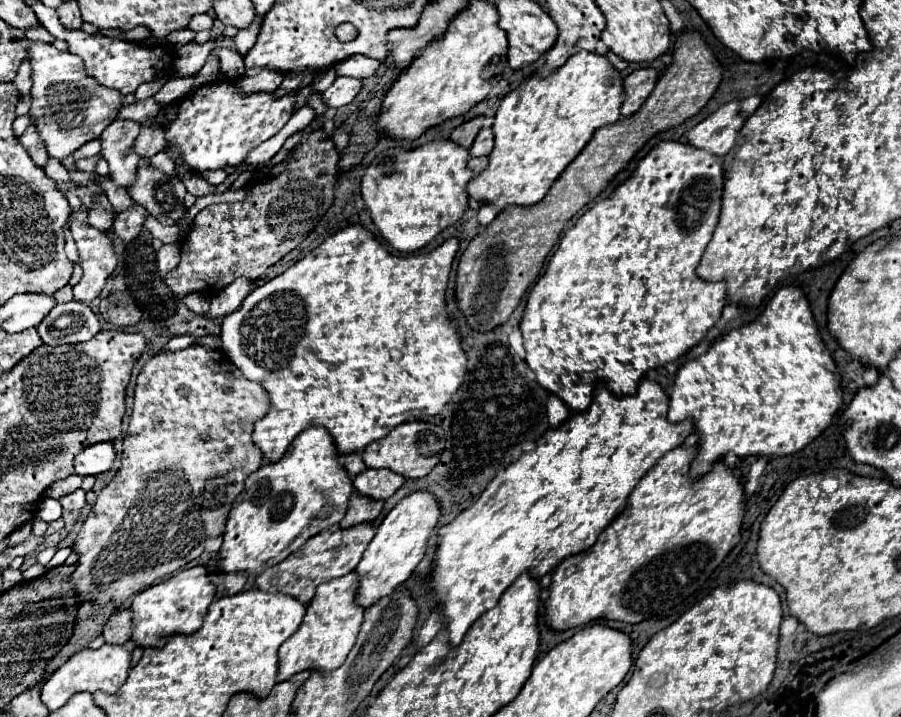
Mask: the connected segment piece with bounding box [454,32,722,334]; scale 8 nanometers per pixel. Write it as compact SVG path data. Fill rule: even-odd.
M684 32L674 46L672 64L634 116L596 130L588 146L566 166L542 202L530 208L508 206L468 244L458 264L454 294L458 310L472 330L486 334L502 326L520 304L524 292L538 280L544 260L558 242L568 220L592 202L650 138L696 116L712 98L722 80L722 68L708 44L700 34Z

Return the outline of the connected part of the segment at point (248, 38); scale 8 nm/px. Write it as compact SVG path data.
M254 20L250 28L240 30L240 32L236 34L234 42L236 42L236 52L238 52L240 56L246 56L246 54L248 54L248 50L254 46L254 42L256 42L256 38L258 38L258 32L260 32L260 22Z

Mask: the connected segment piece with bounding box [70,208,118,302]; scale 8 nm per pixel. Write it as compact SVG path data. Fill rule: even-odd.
M80 208L72 214L72 222L70 222L70 232L72 232L72 238L78 246L78 252L80 252L80 266L84 270L84 276L80 280L80 284L74 286L74 300L78 302L90 302L94 298L100 296L106 280L110 278L110 274L116 270L118 266L118 256L114 252L114 246L112 246L112 240L108 236L108 232L102 232L102 230L96 230L88 224L88 210L86 208Z

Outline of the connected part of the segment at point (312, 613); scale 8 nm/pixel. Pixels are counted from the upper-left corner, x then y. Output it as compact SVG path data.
M350 572L342 578L334 578L326 584L320 584L320 588L316 590L316 596L306 606L308 610L300 630L296 632L296 636L288 638L280 646L276 682L284 682L302 670L330 672L340 668L340 664L344 664L348 652L352 650L356 642L362 616L364 616L364 610L354 604L354 598L356 598L356 572Z

